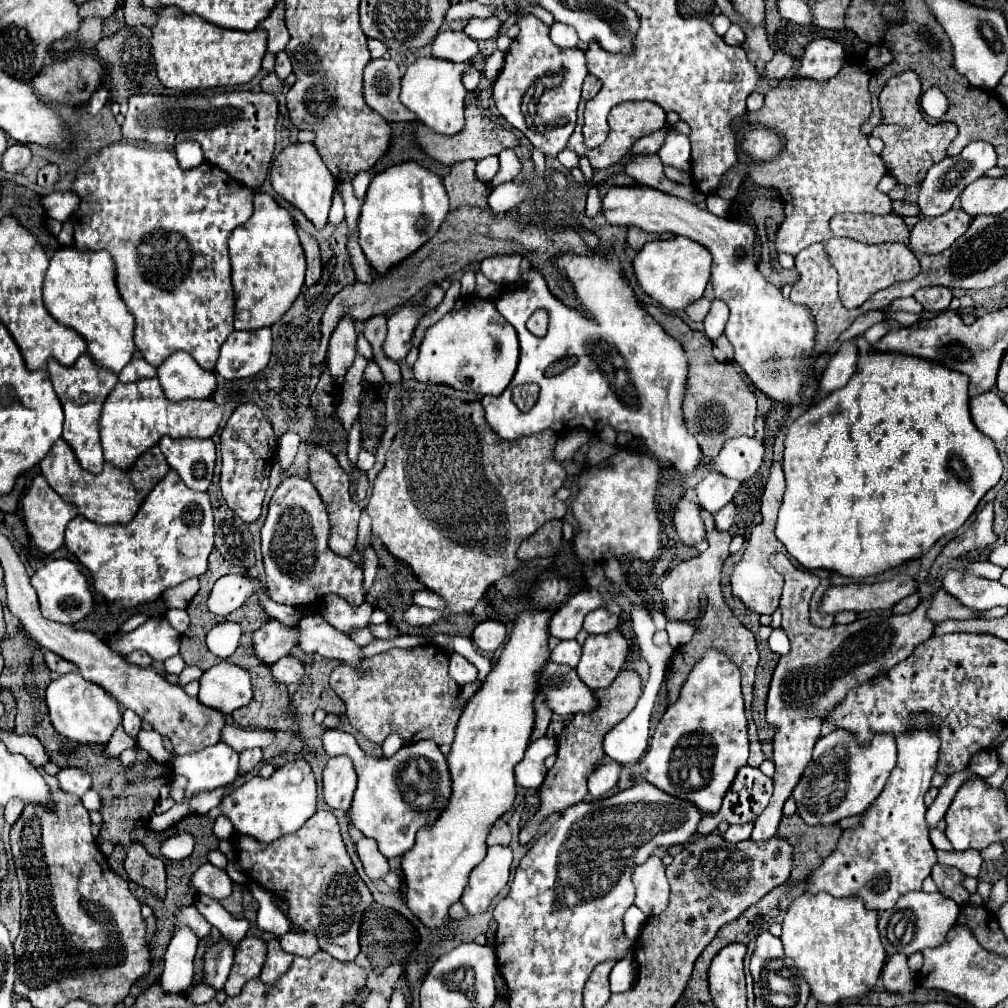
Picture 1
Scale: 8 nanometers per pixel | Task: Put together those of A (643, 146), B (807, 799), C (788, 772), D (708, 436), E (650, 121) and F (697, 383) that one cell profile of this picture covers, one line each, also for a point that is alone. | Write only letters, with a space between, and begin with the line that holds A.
A
B
C
D F
E

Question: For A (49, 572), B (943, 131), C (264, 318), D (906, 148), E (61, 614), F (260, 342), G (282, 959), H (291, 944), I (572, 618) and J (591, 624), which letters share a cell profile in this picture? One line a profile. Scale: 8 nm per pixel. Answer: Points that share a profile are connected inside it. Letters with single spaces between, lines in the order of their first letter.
A E
B D
C
F
G
H
I
J

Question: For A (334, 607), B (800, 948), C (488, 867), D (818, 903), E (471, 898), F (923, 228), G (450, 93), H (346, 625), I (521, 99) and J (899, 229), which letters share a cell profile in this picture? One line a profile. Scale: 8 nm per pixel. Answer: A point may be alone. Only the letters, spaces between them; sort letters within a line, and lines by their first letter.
A H
B D
C E
F
G
I
J

